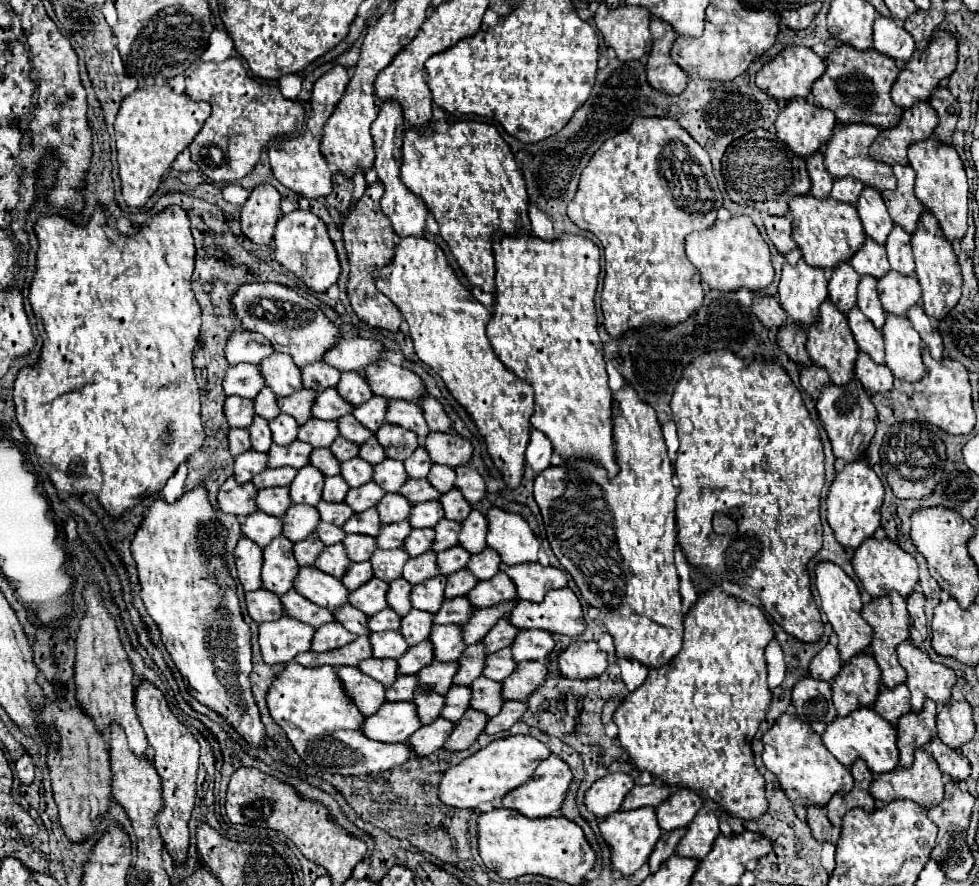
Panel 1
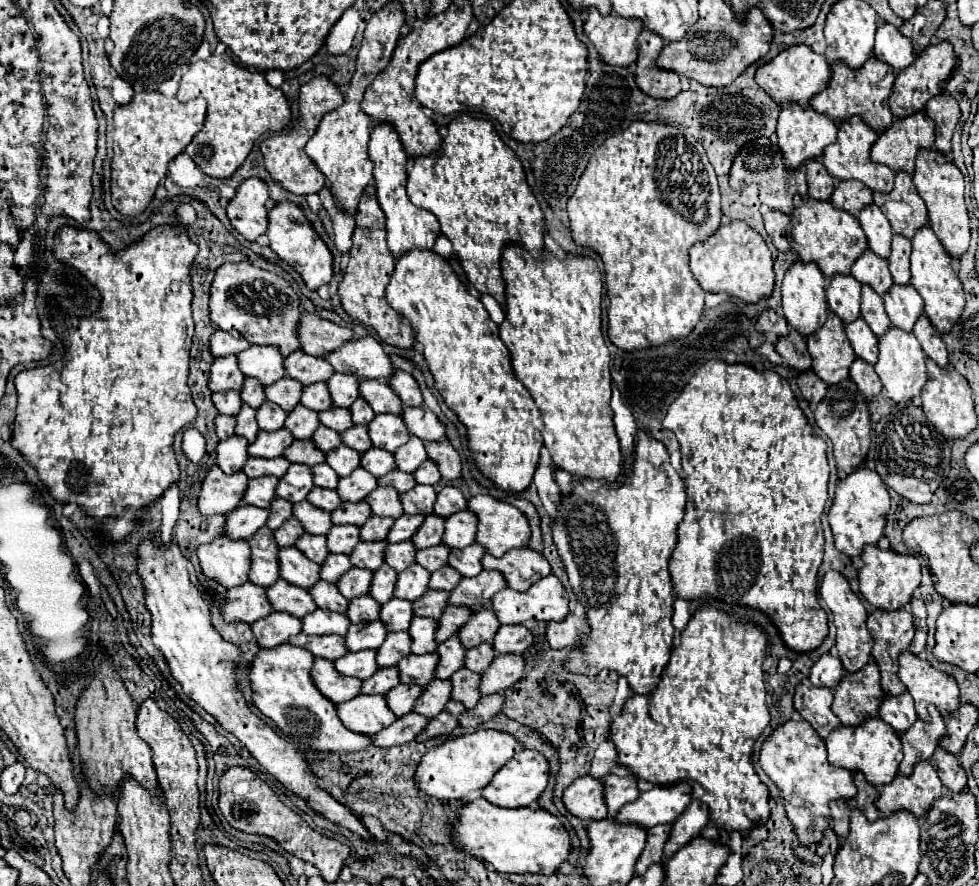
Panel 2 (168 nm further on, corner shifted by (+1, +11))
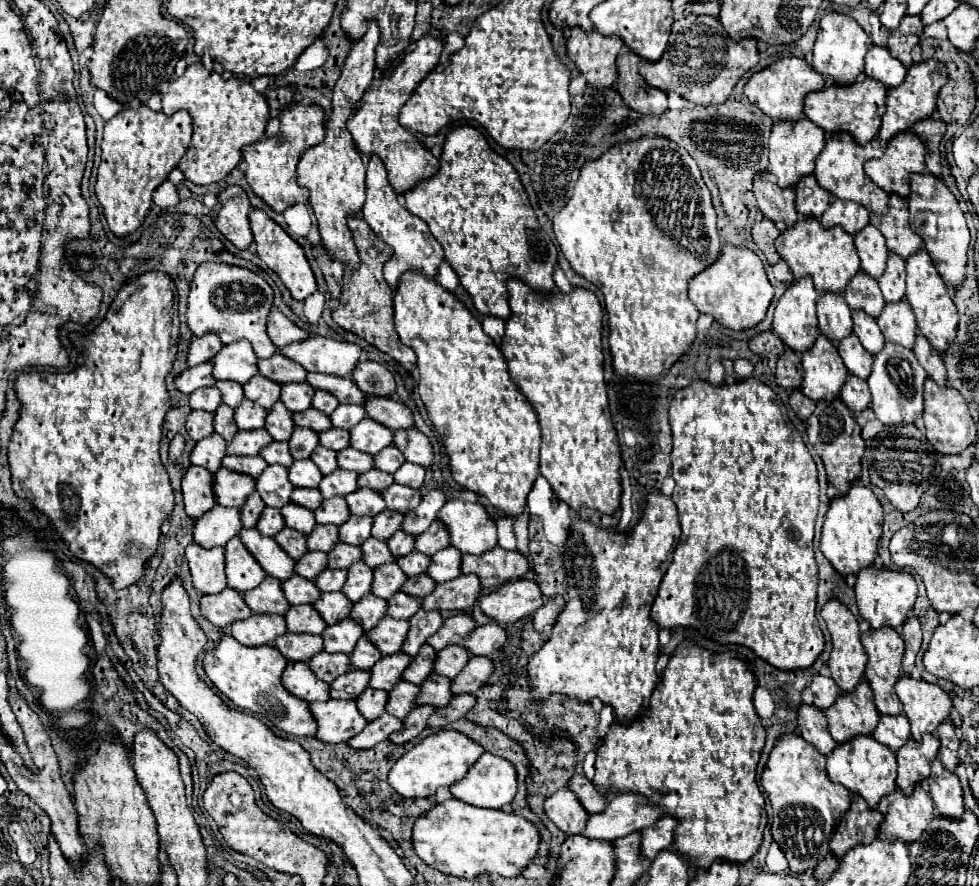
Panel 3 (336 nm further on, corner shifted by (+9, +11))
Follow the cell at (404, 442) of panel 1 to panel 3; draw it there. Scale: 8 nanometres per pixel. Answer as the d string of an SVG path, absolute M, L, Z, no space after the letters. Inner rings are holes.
M368 416L350 430L350 446L372 456L378 454L382 448L390 446L392 440L394 432Z

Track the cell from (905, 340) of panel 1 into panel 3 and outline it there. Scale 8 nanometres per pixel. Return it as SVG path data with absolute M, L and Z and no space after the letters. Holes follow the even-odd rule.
M892 342L884 344L884 348L874 356L872 374L868 376L868 386L872 392L872 410L884 426L914 422L916 414L922 412L922 390L926 376L926 370L920 366L912 350Z

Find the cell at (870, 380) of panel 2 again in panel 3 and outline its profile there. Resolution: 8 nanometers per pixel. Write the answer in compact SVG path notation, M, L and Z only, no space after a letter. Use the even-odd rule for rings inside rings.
M850 374L846 378L846 382L842 386L842 392L840 392L840 398L842 398L842 402L846 402L846 406L850 406L852 412L860 412L860 410L868 408L870 402L872 402L866 380L856 378L854 374Z

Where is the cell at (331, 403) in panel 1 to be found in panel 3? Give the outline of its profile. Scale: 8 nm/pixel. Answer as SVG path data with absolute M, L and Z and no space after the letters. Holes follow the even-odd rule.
M306 382L300 384L282 384L282 402L292 410L292 412L302 412L312 406L314 398L314 388Z

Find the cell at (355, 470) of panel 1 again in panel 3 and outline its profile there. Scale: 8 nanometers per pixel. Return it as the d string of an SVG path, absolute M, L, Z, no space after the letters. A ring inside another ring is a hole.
M318 446L310 458L314 460L314 464L318 464L322 474L332 474L338 468L338 452L334 452L330 448Z

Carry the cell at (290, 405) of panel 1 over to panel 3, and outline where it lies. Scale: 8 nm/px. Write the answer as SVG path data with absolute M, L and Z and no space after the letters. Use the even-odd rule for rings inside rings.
M260 374L244 384L244 396L266 410L270 410L280 400L280 390L282 390L280 384L270 382L270 378L264 378Z

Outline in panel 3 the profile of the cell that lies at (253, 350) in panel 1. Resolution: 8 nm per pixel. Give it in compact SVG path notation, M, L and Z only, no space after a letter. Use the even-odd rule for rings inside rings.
M216 334L194 336L188 350L188 366L198 366L202 362L210 362L214 354L222 348L222 340Z

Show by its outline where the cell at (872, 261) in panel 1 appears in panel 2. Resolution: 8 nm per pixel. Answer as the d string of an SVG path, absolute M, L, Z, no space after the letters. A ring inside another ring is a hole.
M866 250L852 266L852 276L860 282L860 284L868 284L876 294L884 296L892 282L890 270L888 270L888 262L880 256L876 256L872 250Z

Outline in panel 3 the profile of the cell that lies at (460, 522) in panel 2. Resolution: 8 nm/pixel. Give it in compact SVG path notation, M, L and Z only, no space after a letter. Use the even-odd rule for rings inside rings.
M434 520L434 524L416 538L416 550L428 556L434 556L438 550L444 550L448 546L450 546L450 532L446 530L446 524L440 520Z

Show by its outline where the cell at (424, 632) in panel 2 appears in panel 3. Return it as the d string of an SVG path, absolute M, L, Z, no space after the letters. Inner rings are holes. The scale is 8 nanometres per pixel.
M386 616L374 630L368 632L368 636L384 654L396 654L402 650L408 630L410 630L410 622L402 622Z

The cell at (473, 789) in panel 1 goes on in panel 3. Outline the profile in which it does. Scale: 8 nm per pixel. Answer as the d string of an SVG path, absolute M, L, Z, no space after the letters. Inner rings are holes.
M440 730L426 736L404 754L390 770L388 782L398 794L406 798L432 798L440 786L452 786L454 782L460 782L484 752L486 750L466 734L454 730Z

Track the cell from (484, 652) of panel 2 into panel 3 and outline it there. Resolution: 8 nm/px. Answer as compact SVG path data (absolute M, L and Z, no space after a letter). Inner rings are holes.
M460 644L446 646L444 650L438 652L434 672L448 676L448 678L454 678L462 672L462 668L466 666L468 660L470 660L470 652L464 646L460 646Z

